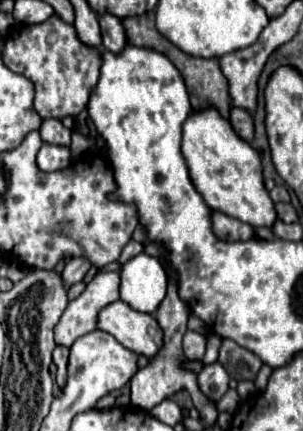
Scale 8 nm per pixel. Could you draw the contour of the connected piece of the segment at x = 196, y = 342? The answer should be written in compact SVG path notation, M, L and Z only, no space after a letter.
M187 331L183 335L183 351L189 359L201 359L205 355L205 337L197 331Z

